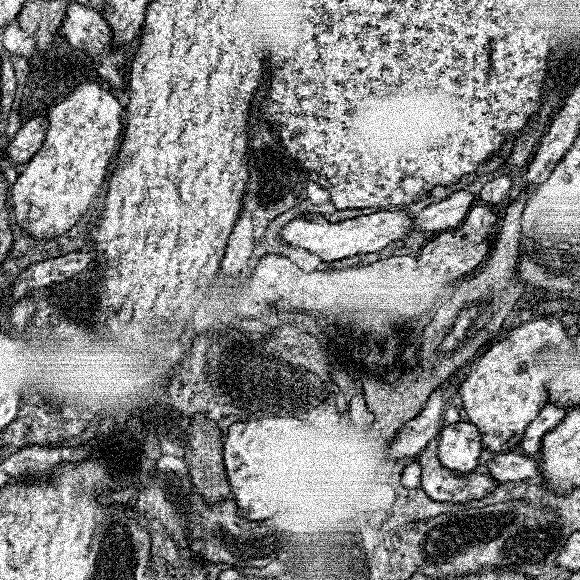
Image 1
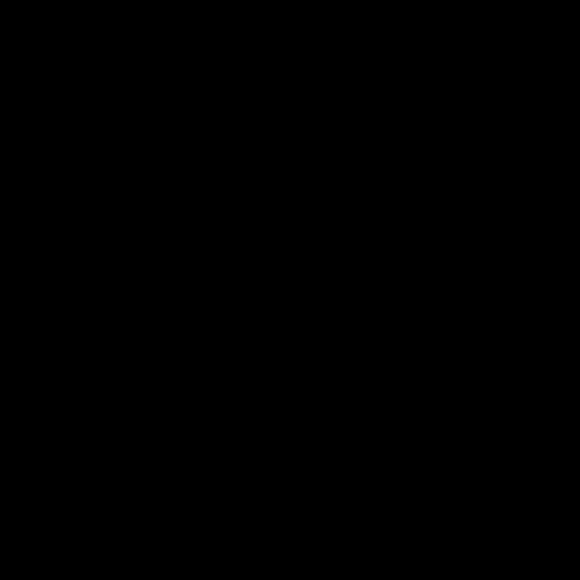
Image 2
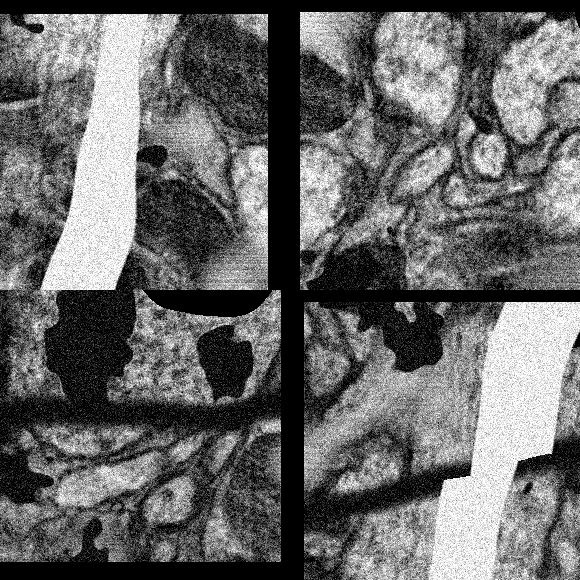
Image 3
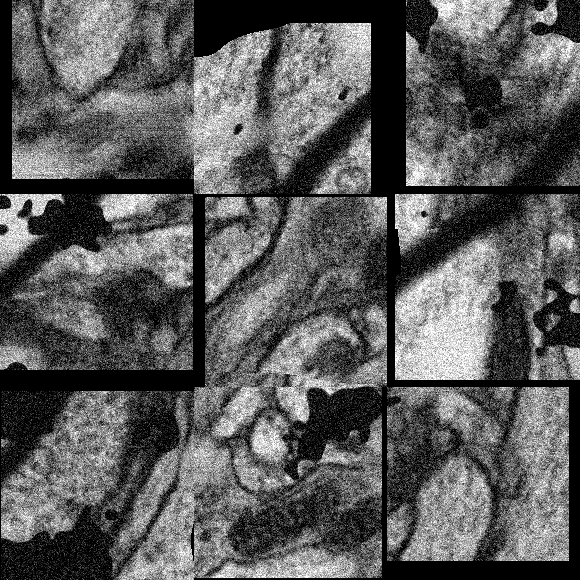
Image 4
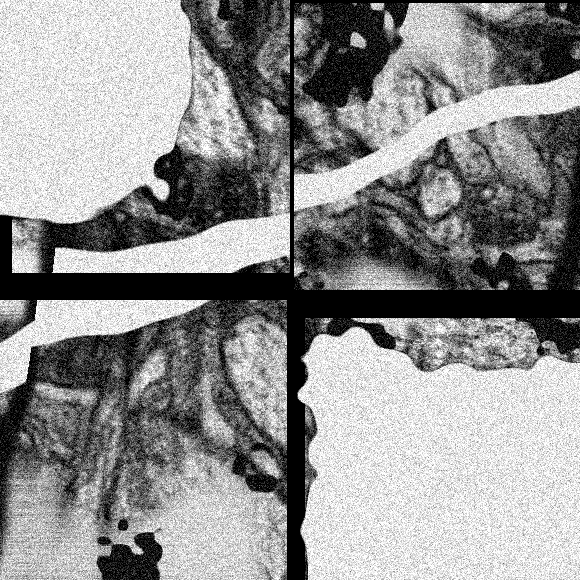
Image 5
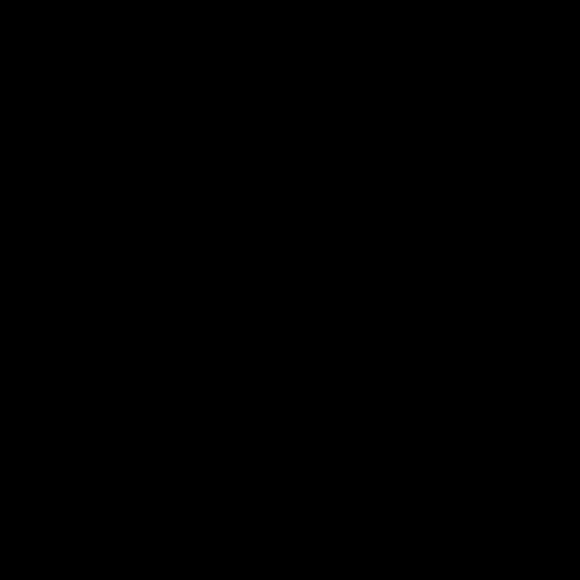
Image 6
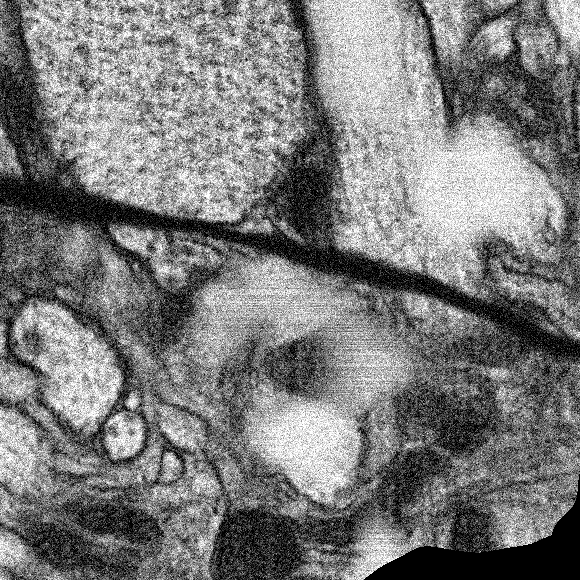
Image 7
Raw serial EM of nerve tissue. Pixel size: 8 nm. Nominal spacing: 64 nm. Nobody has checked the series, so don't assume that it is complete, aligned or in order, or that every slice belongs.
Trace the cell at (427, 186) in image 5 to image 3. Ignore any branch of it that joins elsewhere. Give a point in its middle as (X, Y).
(488, 154)

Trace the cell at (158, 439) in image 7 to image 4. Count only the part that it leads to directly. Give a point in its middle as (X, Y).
(253, 477)

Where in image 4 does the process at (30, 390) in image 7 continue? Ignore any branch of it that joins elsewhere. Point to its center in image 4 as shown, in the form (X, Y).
(379, 376)

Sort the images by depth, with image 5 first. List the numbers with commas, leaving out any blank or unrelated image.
5, 4, 1, 7, 3

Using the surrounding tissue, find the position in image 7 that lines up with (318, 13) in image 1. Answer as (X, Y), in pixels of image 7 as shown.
(257, 27)

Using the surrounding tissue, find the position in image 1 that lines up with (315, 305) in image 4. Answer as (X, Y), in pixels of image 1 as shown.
(528, 312)

